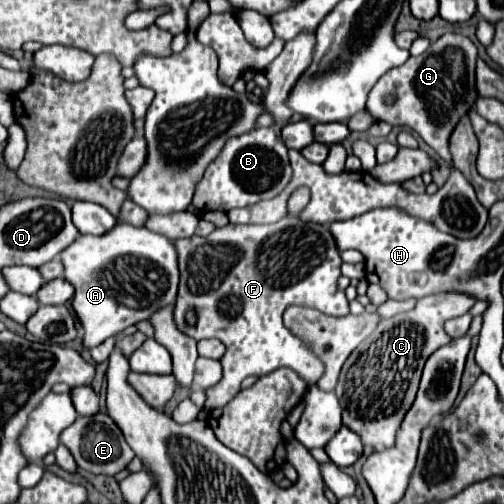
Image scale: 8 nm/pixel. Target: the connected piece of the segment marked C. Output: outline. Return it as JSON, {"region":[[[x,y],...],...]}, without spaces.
{"region":[[[439,292],[425,296],[409,312],[381,320],[377,330],[361,342],[349,356],[343,368],[343,424],[363,438],[365,446],[375,450],[391,448],[395,444],[397,430],[407,414],[407,408],[415,402],[419,378],[425,360],[451,338],[443,324],[449,318],[461,316],[473,308],[477,300],[463,292]]]}

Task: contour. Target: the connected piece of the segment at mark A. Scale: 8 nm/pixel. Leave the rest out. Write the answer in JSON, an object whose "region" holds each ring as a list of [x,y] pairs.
{"region":[[[117,222],[115,230],[103,236],[79,236],[67,250],[63,250],[61,262],[65,266],[65,278],[75,286],[73,310],[81,320],[83,346],[87,350],[111,336],[117,336],[127,326],[151,318],[151,314],[155,314],[157,310],[175,304],[179,284],[175,242],[163,234],[147,230],[145,226],[137,228],[125,222]]]}

